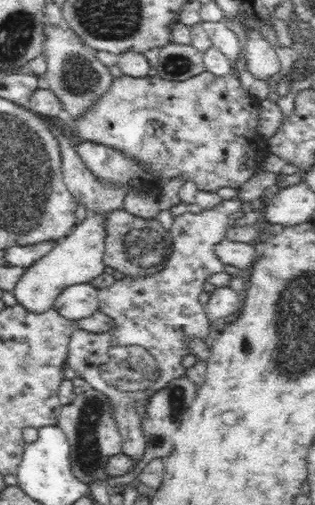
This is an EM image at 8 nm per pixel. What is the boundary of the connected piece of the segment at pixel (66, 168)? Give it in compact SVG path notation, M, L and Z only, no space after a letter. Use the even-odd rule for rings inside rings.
M45 122L45 125L50 128L51 133L56 137L59 144L59 152L61 153L61 171L68 190L74 195L76 201L83 204L87 210L95 210L95 212L114 212L114 210L124 209L124 195L129 191L130 185L118 185L118 183L110 183L104 181L100 177L94 175L94 171L88 168L82 157L74 150L74 146L70 140L64 136L62 128L58 128L52 122Z

